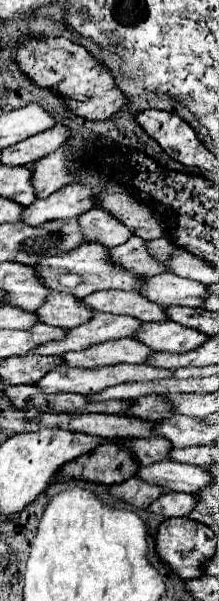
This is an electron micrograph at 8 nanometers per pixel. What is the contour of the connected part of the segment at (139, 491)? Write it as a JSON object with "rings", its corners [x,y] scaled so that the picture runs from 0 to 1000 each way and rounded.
{"rings":[[[594,795],[502,812],[502,825],[530,825],[557,835],[621,845],[676,845],[731,822],[740,822],[731,809],[676,809],[667,802],[639,802],[630,795]]]}

